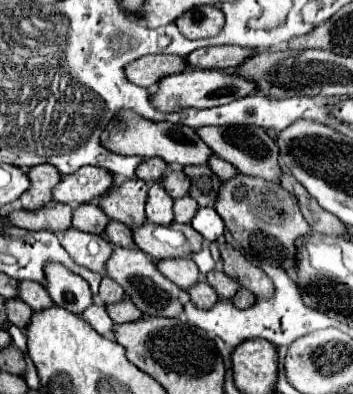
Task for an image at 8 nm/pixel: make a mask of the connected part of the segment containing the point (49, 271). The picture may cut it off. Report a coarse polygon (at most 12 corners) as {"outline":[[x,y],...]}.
{"outline":[[46,262],[44,288],[54,304],[80,314],[92,304],[88,282]]}

